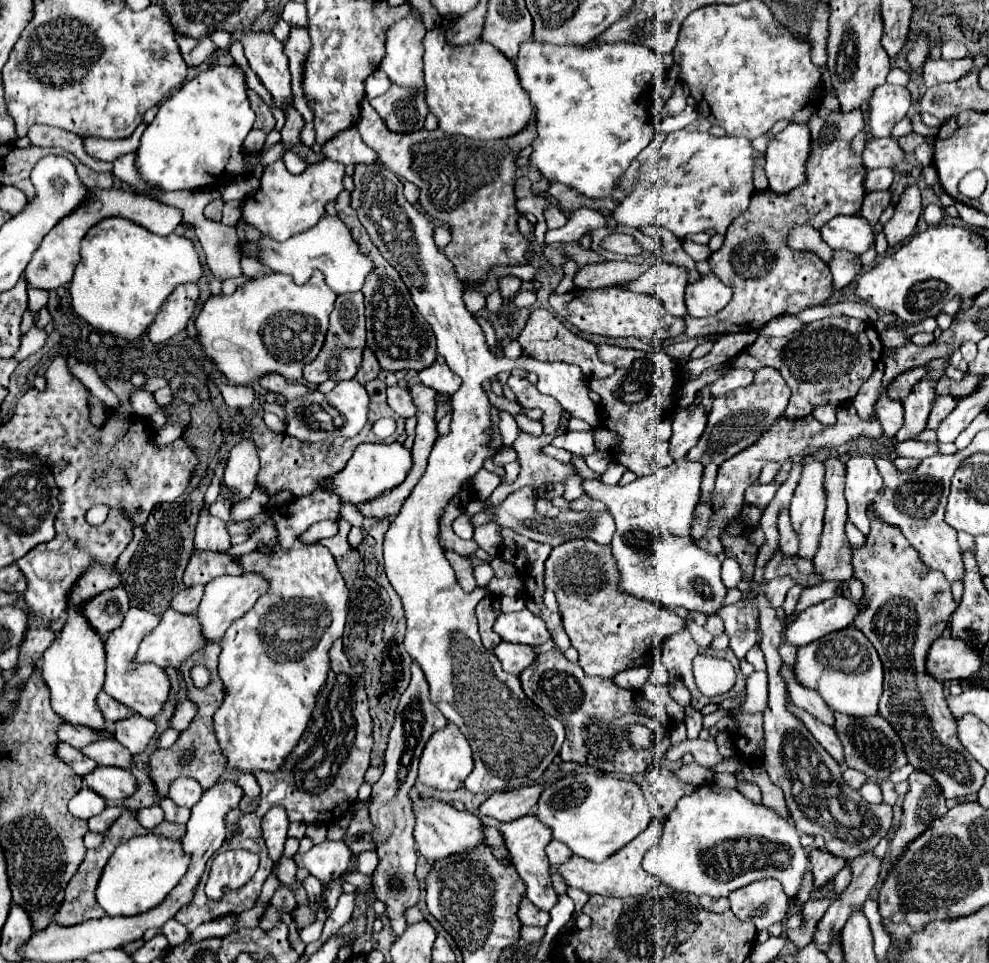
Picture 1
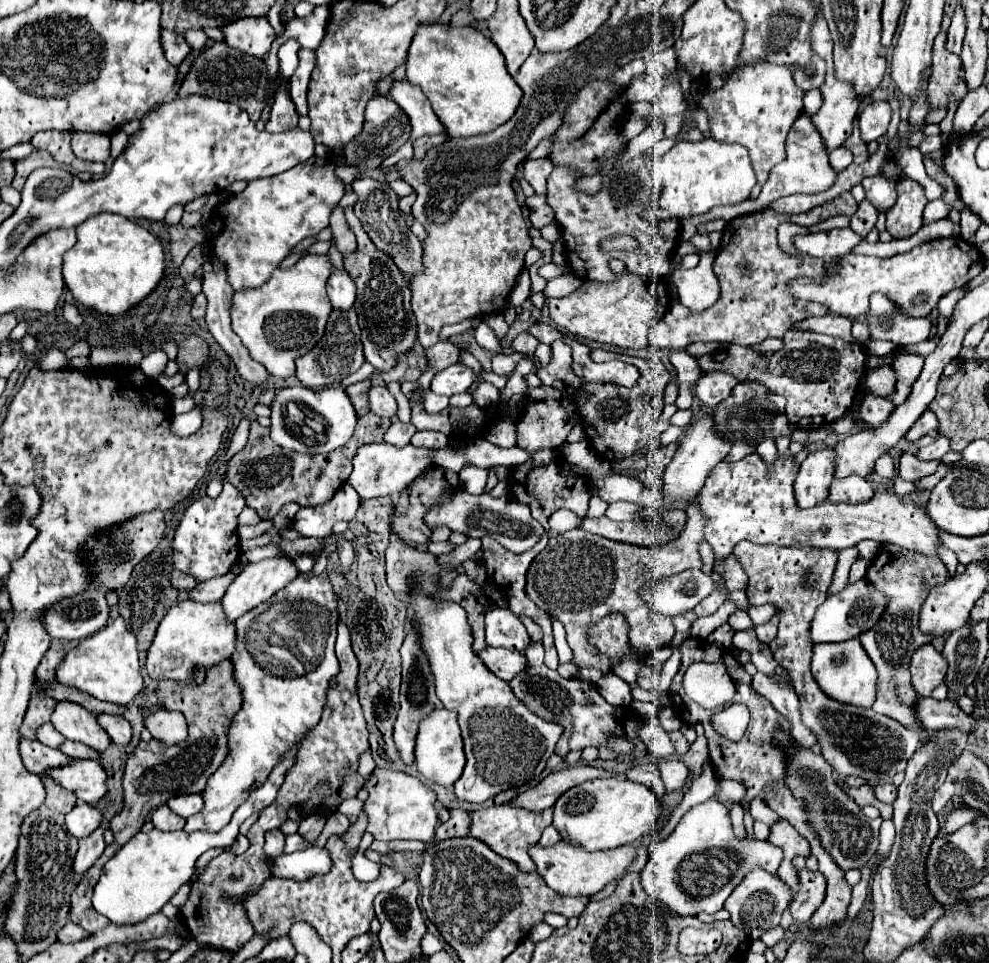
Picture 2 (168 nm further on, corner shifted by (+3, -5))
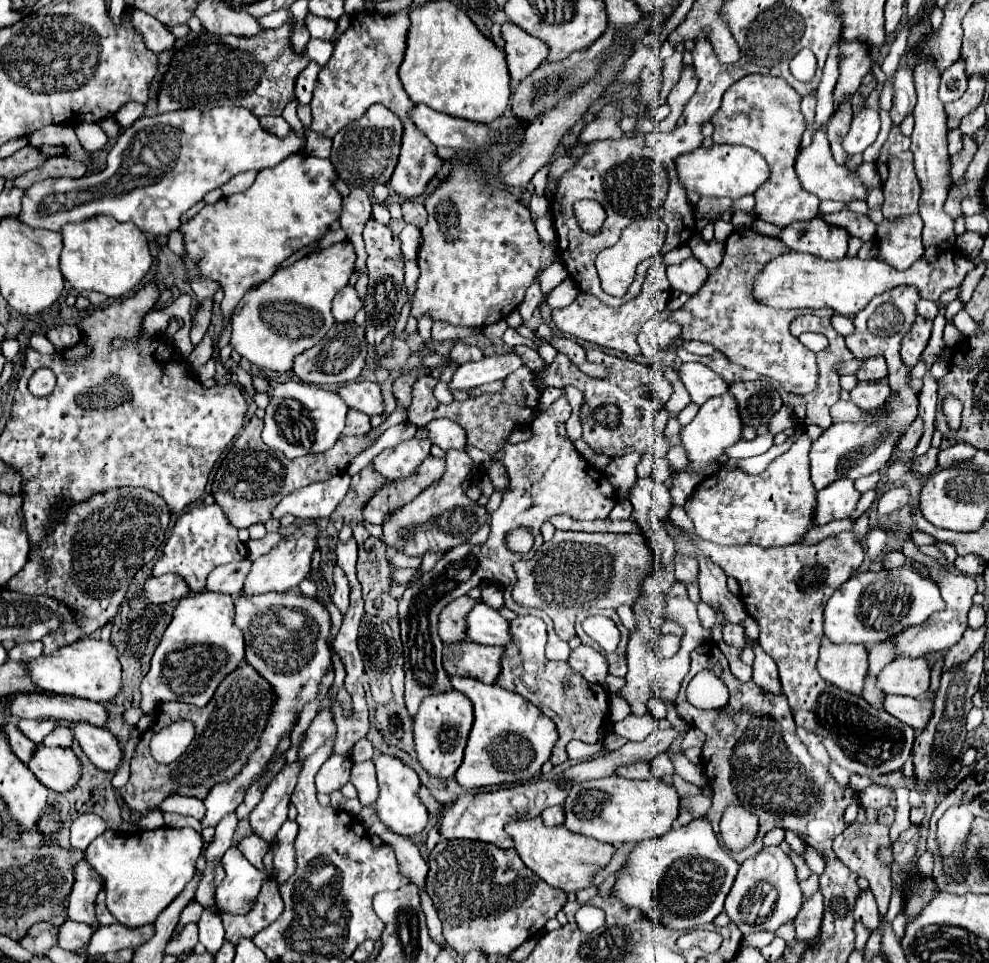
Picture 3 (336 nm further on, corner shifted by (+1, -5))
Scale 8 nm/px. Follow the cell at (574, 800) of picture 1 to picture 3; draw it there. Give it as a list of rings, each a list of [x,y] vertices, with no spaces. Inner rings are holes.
[[[618,775],[574,785],[564,801],[566,829],[584,837],[622,845],[626,841],[644,841],[664,835],[678,817],[678,793],[672,785],[652,777],[644,781],[630,781]]]

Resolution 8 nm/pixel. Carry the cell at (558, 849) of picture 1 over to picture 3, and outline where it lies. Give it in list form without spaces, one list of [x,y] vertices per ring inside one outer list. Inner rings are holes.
[[[554,805],[554,807],[544,809],[542,821],[546,821],[546,825],[562,825],[564,823],[564,809],[562,809],[562,805]]]

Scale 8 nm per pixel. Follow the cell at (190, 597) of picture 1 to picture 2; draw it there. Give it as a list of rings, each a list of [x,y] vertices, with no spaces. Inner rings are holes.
[[[224,573],[218,577],[212,577],[204,583],[198,583],[192,591],[190,591],[190,599],[192,601],[200,601],[200,603],[212,603],[212,601],[220,601],[228,589],[228,585],[234,581],[234,573]]]

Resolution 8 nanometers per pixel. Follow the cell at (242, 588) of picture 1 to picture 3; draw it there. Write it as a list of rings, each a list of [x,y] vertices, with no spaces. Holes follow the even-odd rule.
[[[302,525],[294,535],[286,537],[270,553],[258,557],[252,563],[252,569],[246,577],[242,595],[262,595],[262,593],[270,593],[270,591],[288,591],[288,589],[296,587],[310,573],[310,561],[312,561],[312,551],[314,551],[316,543],[318,543],[318,527]]]

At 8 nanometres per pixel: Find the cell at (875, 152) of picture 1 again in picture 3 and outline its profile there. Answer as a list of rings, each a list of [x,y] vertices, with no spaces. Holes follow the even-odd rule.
[[[844,103],[842,109],[832,115],[828,129],[826,129],[830,147],[832,147],[832,155],[838,161],[838,165],[844,165],[850,159],[850,155],[846,155],[842,149],[842,137],[846,137],[846,133],[850,131],[850,121],[852,121],[852,107],[850,103]]]

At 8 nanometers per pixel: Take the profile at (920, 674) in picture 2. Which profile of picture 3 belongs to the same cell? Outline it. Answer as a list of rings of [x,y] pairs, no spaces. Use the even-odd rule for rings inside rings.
[[[896,657],[878,675],[878,687],[884,693],[922,699],[930,687],[930,667],[926,657]]]

